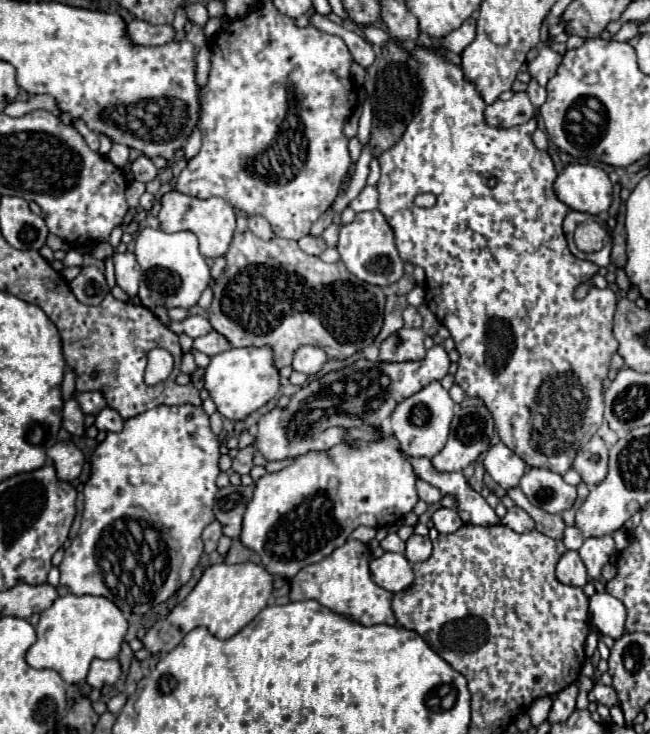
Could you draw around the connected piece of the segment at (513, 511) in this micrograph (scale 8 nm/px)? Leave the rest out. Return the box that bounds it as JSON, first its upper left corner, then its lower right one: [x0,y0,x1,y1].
[501,507,535,533]

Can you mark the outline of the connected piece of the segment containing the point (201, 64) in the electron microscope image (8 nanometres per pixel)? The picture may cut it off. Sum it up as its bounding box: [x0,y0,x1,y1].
[195,47,211,87]

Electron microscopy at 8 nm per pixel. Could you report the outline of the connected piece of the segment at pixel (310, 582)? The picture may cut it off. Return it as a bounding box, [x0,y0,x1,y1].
[291,539,397,627]

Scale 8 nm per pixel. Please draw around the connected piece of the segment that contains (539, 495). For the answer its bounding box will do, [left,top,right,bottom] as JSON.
[519,469,577,513]

